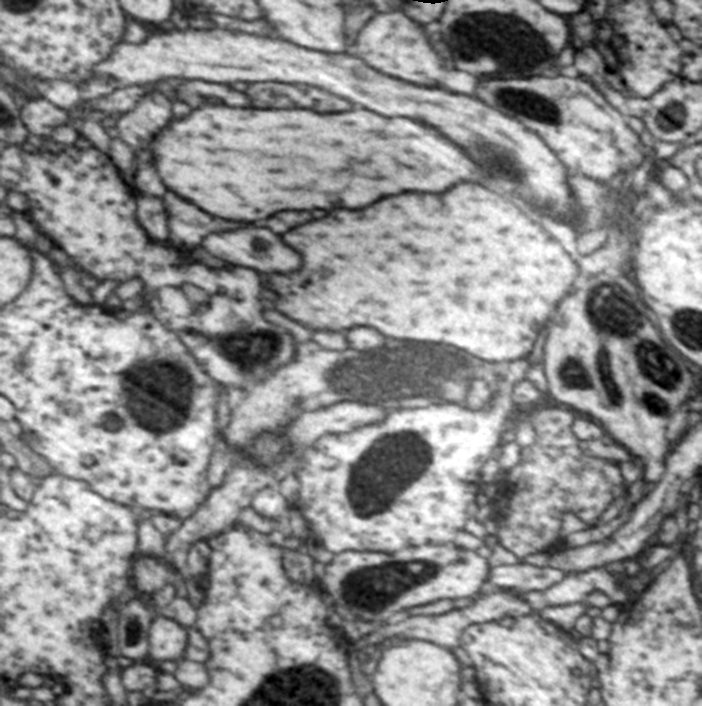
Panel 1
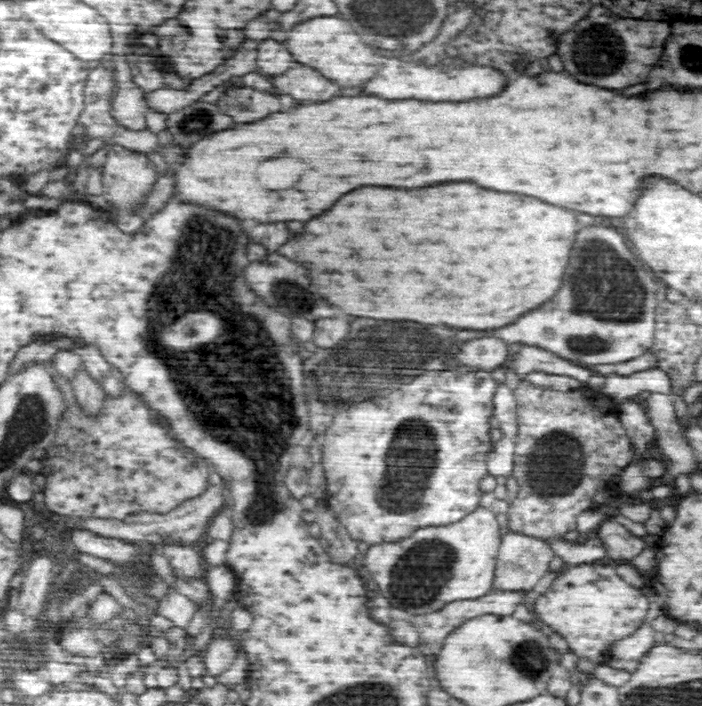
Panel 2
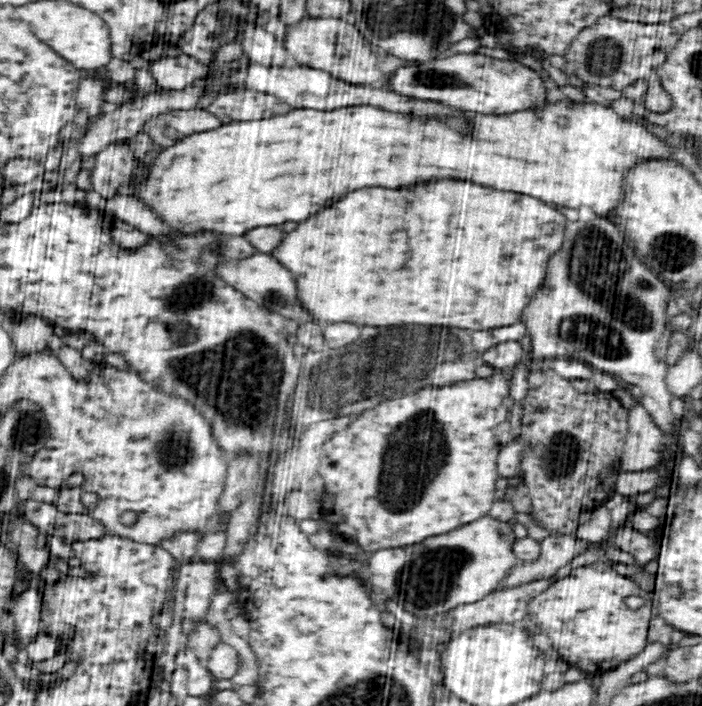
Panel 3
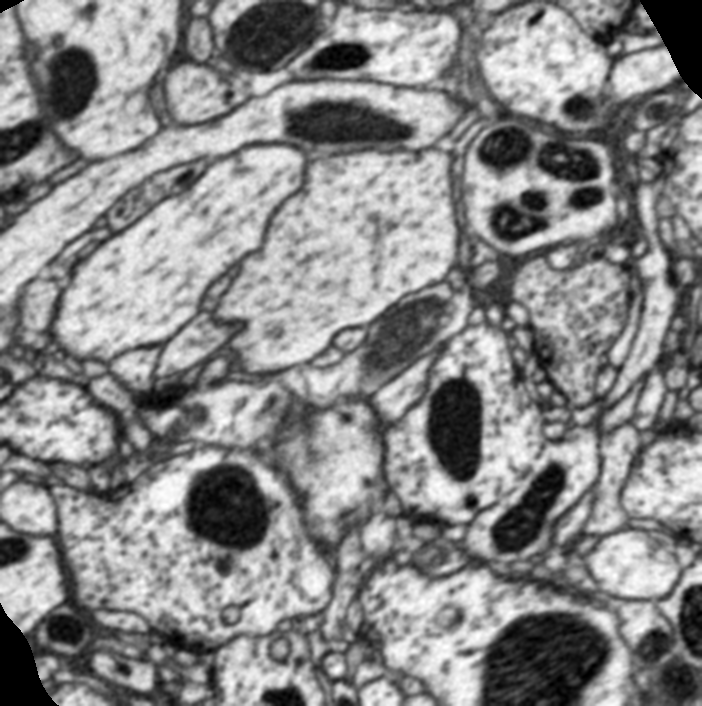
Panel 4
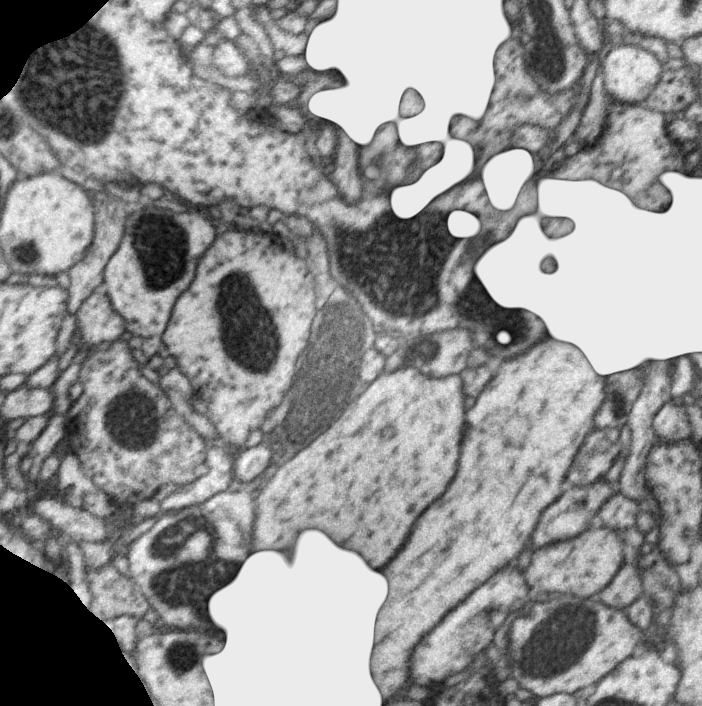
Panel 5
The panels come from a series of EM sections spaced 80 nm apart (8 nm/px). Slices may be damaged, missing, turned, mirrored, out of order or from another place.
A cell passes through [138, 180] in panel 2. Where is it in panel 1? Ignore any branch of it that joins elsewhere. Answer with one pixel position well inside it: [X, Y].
[137, 128]

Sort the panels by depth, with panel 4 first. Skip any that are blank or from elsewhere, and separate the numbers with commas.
4, 1, 3, 5, 2

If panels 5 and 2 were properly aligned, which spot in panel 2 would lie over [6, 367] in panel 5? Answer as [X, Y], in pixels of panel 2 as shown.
[621, 585]

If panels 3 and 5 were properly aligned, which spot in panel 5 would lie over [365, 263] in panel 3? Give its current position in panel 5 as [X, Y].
[397, 431]

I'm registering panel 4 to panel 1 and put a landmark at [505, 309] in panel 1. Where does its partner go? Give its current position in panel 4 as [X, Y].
[419, 233]

